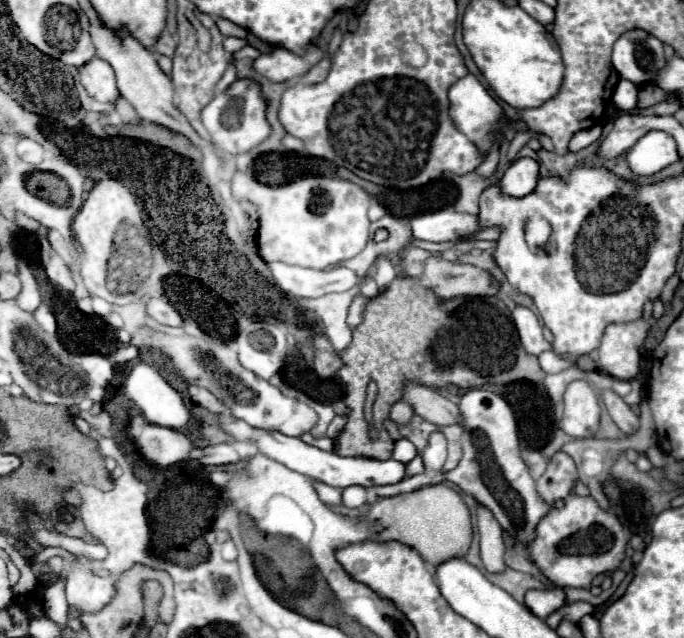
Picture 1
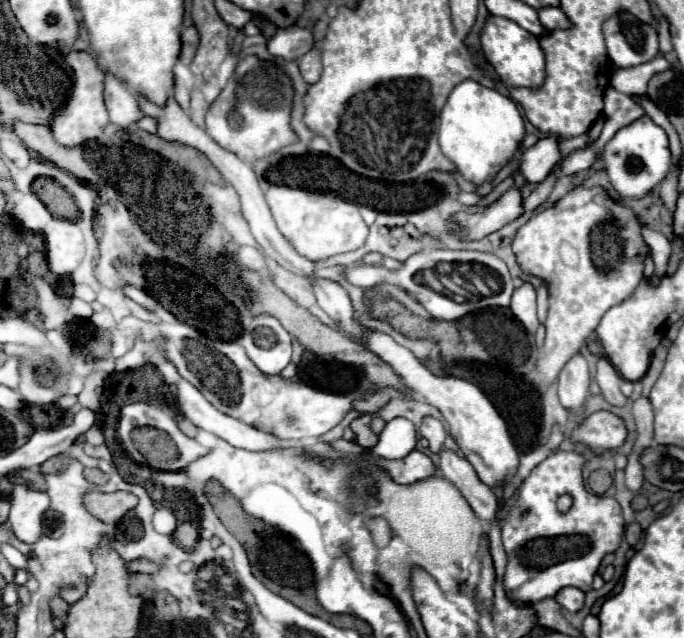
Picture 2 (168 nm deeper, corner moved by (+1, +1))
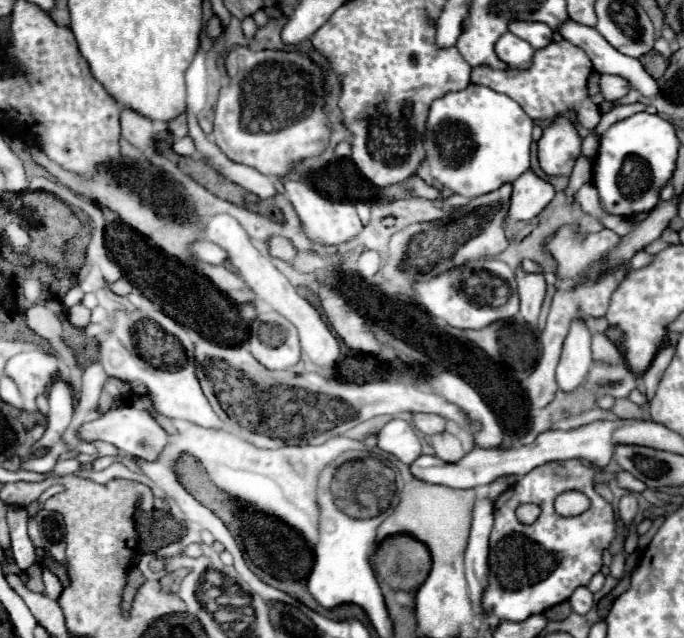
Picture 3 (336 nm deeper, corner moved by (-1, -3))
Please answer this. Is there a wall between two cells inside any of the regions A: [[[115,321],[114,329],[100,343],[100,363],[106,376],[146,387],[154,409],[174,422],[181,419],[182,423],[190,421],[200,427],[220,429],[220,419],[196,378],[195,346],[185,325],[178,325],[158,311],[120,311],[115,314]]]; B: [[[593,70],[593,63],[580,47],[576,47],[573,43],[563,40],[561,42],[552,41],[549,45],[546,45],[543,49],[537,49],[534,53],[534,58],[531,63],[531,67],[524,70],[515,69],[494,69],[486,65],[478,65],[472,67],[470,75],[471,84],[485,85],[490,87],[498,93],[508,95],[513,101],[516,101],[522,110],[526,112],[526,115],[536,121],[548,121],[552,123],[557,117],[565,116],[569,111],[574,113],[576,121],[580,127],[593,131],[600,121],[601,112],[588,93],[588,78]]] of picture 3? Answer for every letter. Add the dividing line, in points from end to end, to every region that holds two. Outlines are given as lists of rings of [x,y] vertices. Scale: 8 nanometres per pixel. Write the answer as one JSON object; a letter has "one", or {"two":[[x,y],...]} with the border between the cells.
{"A":"one","B":"one"}

